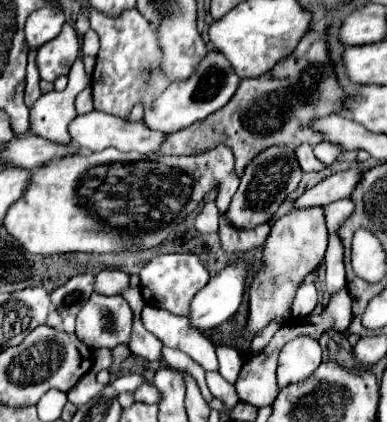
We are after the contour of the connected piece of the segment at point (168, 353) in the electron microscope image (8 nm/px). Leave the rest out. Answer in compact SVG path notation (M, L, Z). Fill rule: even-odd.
M163 346L163 358L161 360L165 360L165 364L171 366L171 368L183 368L187 374L191 374L197 380L197 384L201 386L201 394L203 394L203 398L207 402L213 398L211 392L209 392L209 388L207 388L207 384L205 384L205 370L197 362L193 362L189 356L185 356L179 350Z

